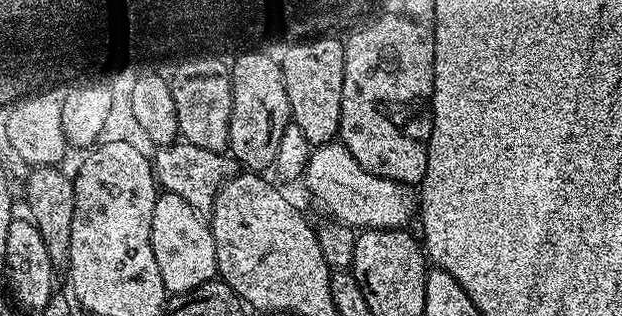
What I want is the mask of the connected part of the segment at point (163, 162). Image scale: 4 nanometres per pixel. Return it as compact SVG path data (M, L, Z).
M176 141L158 148L153 155L153 170L158 183L164 192L189 201L195 210L210 212L215 205L217 193L234 175L240 174L241 165L230 154L222 151L201 149L201 145L193 145L186 141Z

